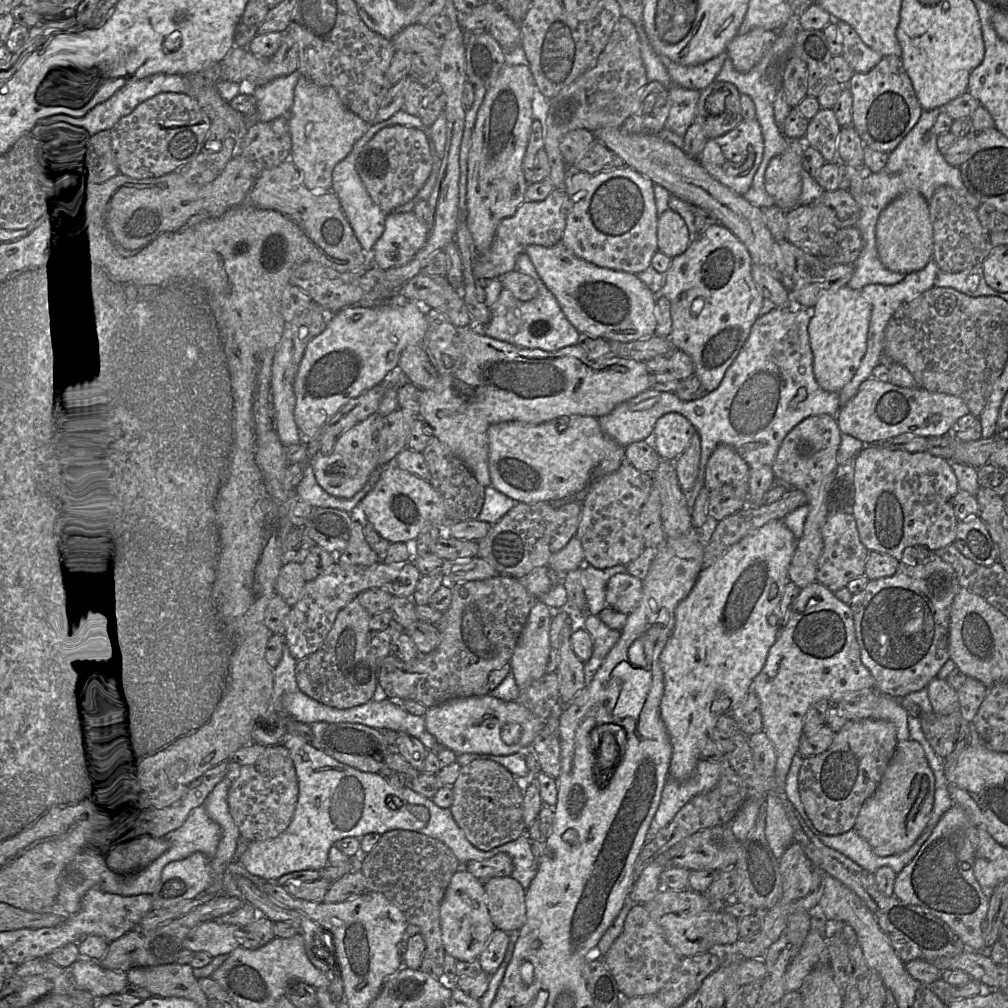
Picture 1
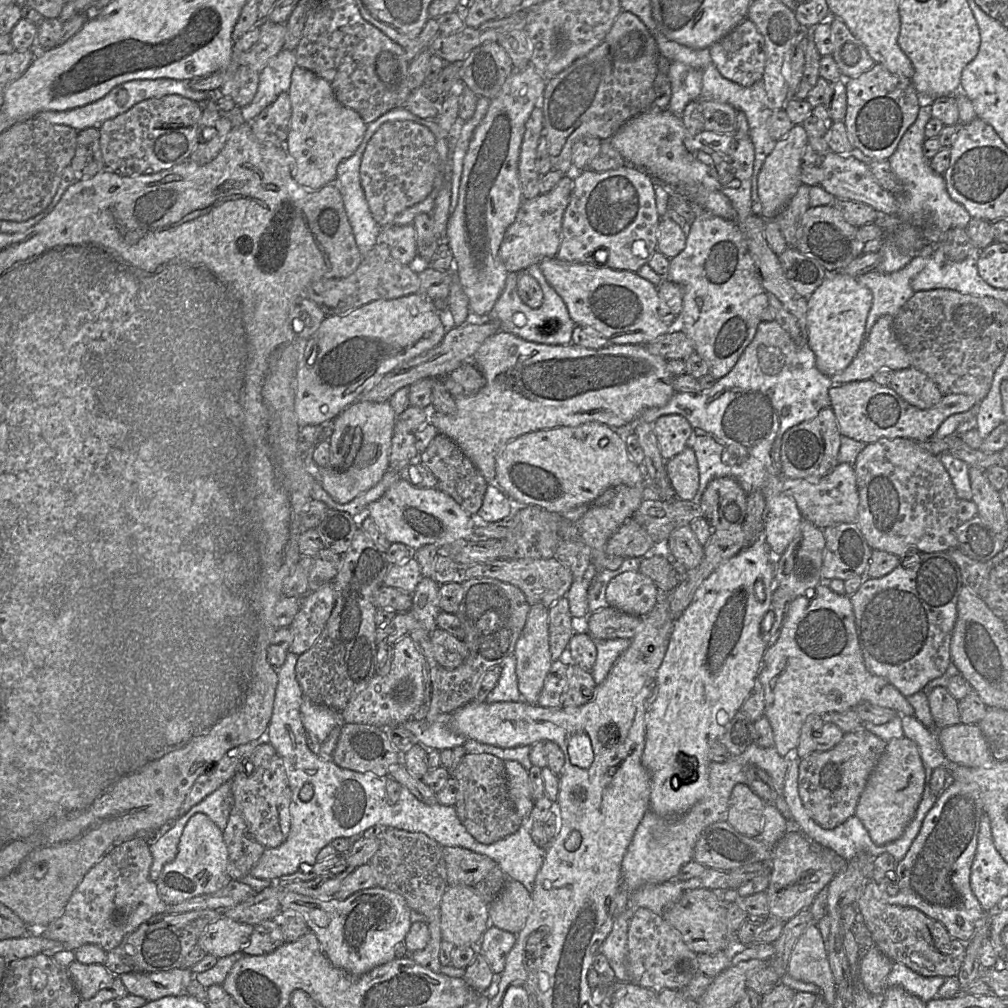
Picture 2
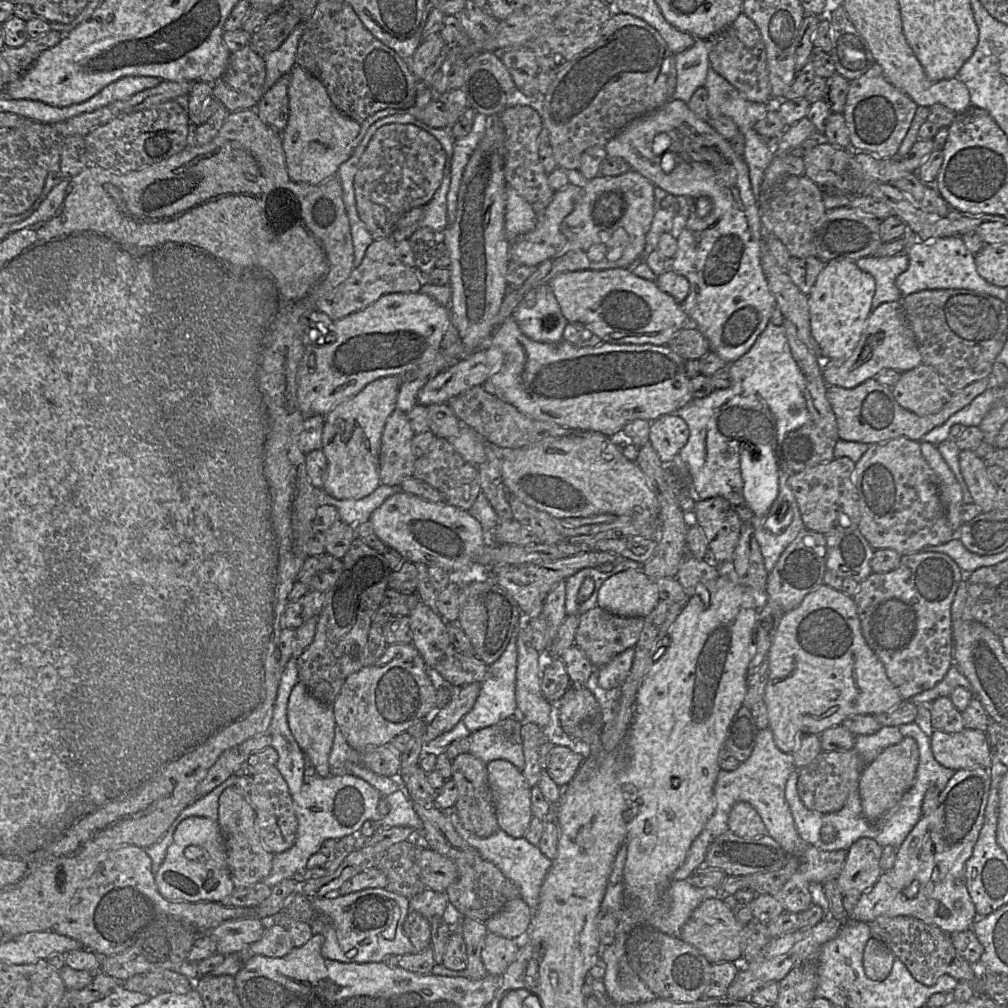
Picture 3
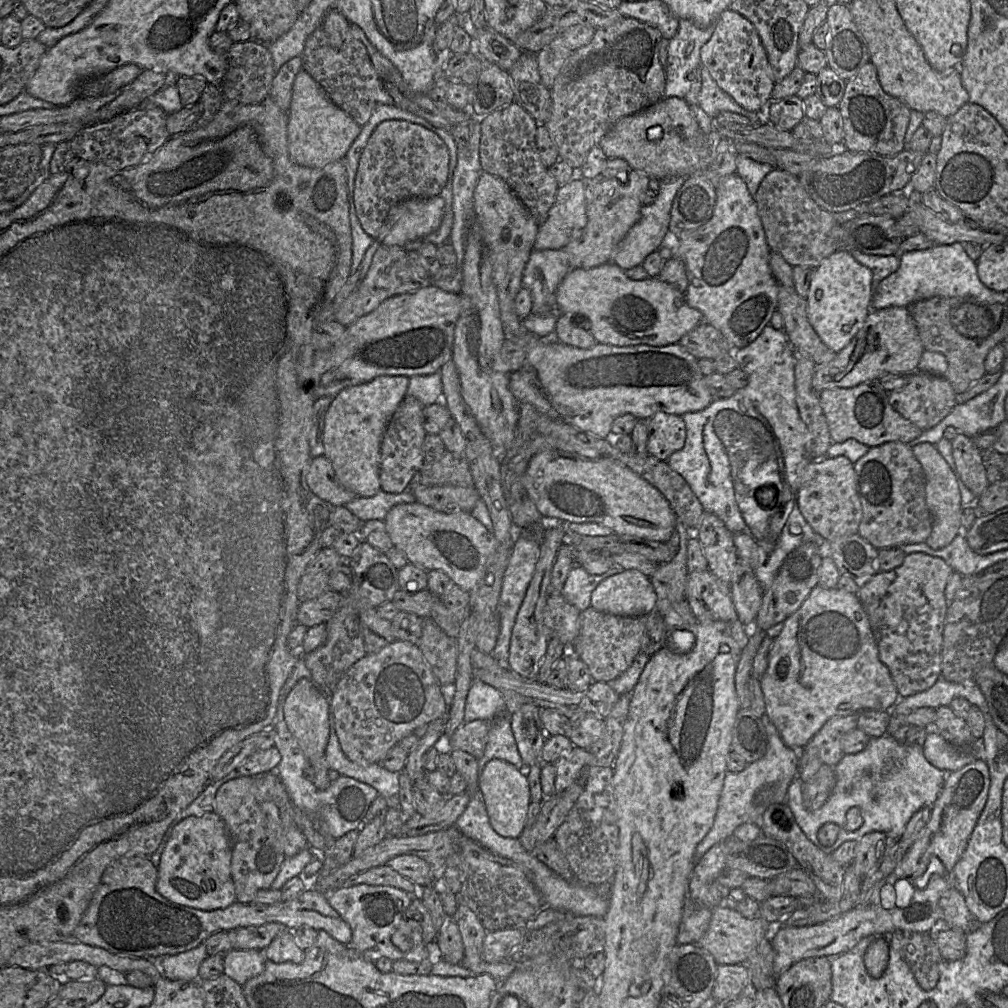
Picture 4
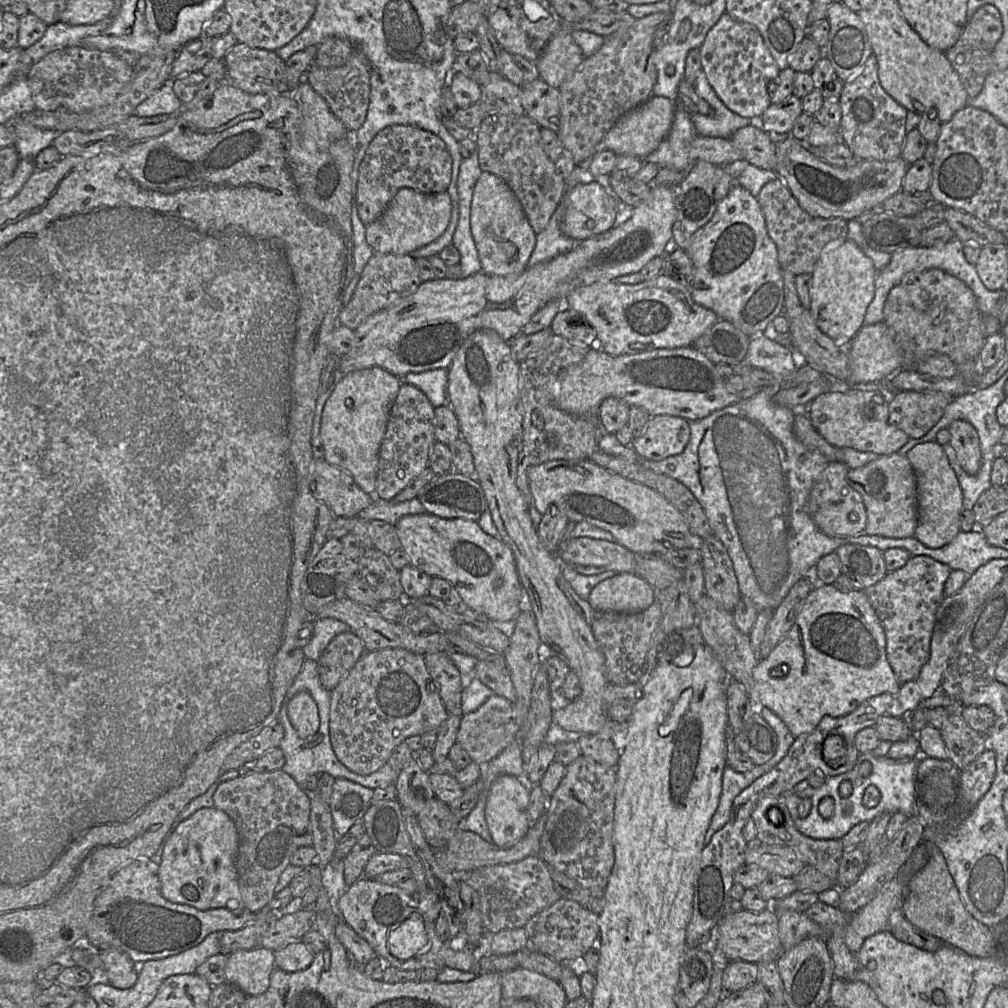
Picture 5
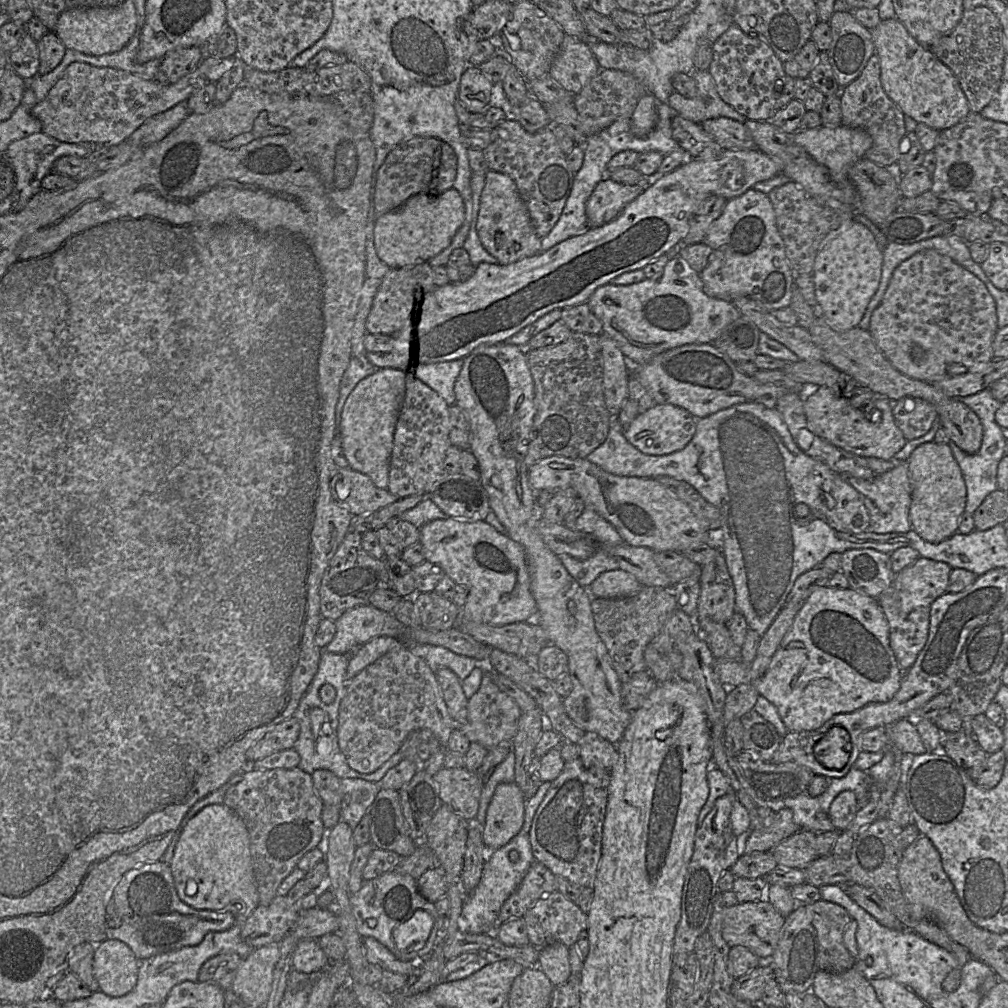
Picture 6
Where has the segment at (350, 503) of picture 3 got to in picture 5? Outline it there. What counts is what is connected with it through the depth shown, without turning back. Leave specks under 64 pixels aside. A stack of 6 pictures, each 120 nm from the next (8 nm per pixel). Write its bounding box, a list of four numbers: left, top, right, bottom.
[358,496,427,525]

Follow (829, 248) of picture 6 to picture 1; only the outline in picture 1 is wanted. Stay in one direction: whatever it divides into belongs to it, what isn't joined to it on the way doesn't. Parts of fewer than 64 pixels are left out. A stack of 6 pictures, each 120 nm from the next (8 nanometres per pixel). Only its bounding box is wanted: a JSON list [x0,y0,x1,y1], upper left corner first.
[808,286,871,393]

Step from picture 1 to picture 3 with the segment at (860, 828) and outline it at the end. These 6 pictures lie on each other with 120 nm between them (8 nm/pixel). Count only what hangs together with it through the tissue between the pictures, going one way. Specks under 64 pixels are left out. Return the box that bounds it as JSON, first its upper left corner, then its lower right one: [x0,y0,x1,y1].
[859,737,918,823]

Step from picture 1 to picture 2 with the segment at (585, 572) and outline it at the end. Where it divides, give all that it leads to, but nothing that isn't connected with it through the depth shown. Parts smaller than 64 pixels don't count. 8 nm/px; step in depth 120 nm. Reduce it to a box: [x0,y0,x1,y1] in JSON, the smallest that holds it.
[565,557,642,617]

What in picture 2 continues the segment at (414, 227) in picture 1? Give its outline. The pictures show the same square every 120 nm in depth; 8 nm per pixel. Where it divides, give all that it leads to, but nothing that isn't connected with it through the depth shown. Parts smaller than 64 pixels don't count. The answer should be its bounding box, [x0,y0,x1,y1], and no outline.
[377,224,417,265]

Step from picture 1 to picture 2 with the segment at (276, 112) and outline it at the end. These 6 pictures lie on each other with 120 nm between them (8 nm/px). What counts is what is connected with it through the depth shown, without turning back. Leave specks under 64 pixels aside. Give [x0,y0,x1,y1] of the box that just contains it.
[242,48,296,123]

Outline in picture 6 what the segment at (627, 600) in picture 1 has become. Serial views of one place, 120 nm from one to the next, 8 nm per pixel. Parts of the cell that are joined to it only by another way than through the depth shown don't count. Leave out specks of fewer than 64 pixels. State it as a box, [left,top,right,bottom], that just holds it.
[590,568,642,598]

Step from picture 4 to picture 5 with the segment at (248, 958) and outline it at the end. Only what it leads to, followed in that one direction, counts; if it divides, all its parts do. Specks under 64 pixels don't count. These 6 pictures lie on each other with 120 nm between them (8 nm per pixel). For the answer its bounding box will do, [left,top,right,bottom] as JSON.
[225,946,275,996]

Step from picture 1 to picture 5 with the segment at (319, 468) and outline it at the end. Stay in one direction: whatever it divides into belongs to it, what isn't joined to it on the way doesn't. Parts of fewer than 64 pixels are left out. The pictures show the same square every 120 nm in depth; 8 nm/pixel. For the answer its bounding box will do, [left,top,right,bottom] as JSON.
[320,366,403,496]

